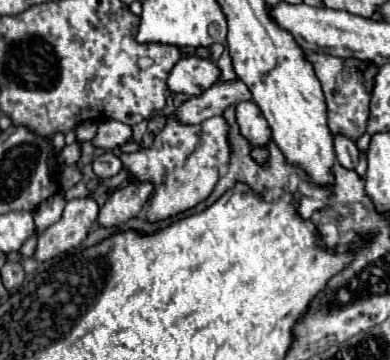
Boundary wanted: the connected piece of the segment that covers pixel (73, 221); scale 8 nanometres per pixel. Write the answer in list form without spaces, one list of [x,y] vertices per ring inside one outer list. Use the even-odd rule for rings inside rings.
[[[92,196],[68,200],[62,218],[38,236],[34,258],[44,262],[78,246],[88,236],[92,224],[98,220],[98,212],[100,206]]]

